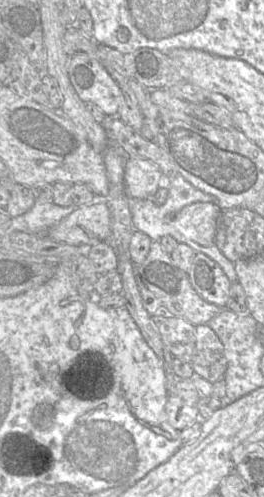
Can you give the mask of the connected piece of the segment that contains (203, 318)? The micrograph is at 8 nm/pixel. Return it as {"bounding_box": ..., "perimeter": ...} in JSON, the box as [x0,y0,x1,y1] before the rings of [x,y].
{"bounding_box":[135,241,223,325],"perimeter":[[[153,241],[144,261],[136,266],[135,278],[145,309],[150,315],[166,313],[189,323],[207,325],[223,308],[204,300],[192,287],[187,274],[179,270],[159,241]]]}

